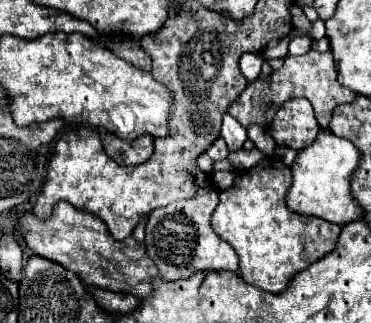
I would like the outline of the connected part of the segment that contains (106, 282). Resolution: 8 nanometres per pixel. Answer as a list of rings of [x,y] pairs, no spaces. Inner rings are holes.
[[[59,201],[47,219],[39,219],[33,211],[27,211],[17,219],[21,235],[27,247],[45,259],[51,259],[65,269],[71,269],[87,285],[97,285],[115,293],[131,293],[139,299],[151,293],[151,279],[157,277],[157,267],[149,261],[143,243],[137,243],[133,237],[117,241],[111,237],[107,225],[91,213],[77,211],[67,201]]]

